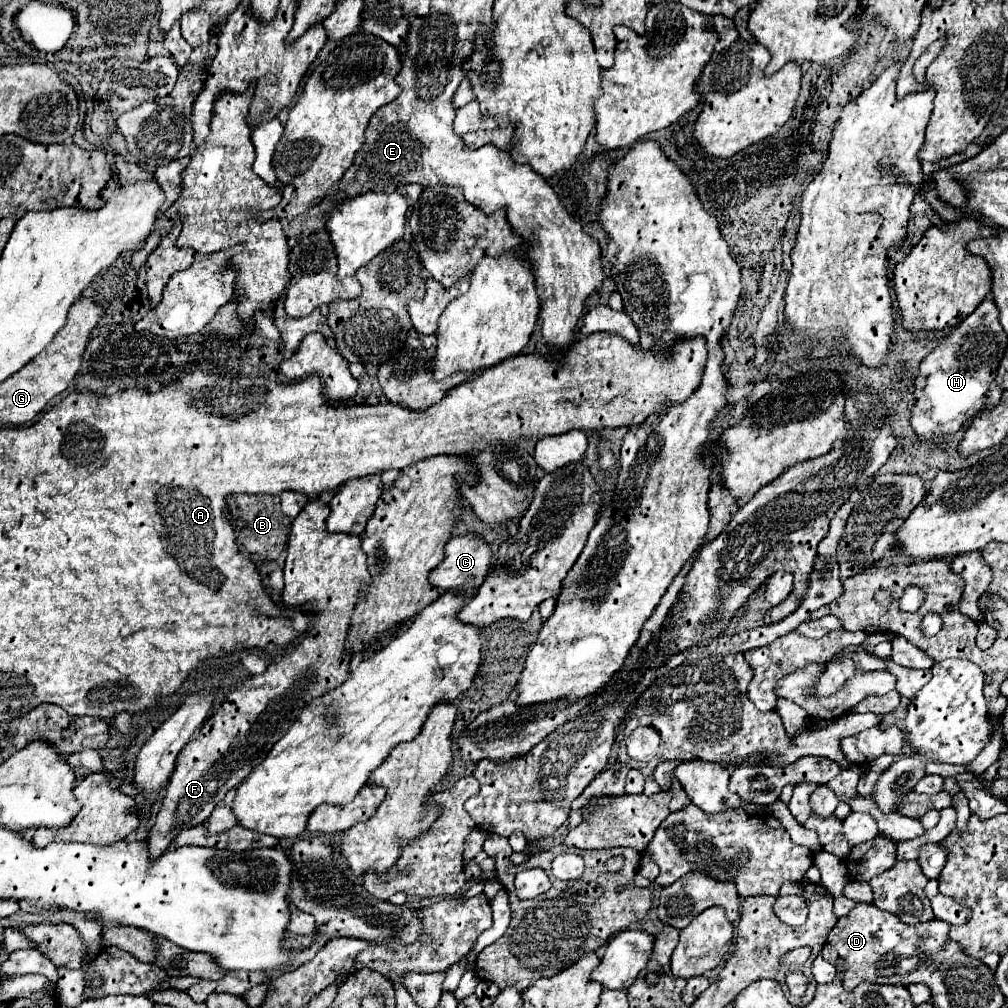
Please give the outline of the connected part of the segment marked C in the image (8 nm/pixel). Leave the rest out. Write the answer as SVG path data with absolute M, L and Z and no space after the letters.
M467 533L463 537L453 537L447 545L445 545L445 561L431 571L431 577L429 577L429 583L439 587L441 591L461 591L461 593L467 593L471 595L473 589L477 589L489 569L491 569L491 547L485 543L483 537L479 537L477 533Z

